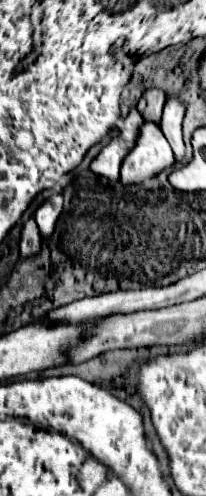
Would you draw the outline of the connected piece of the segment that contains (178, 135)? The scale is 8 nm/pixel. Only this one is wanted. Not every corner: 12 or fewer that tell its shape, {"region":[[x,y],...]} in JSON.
{"region":[[170,97],[160,129],[172,145],[176,161],[186,153],[182,141],[184,103]]}

